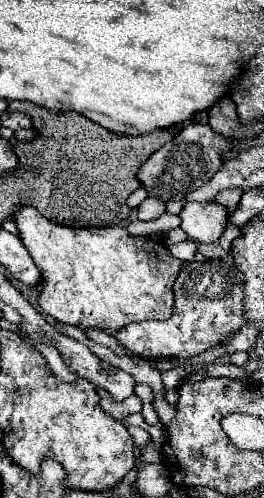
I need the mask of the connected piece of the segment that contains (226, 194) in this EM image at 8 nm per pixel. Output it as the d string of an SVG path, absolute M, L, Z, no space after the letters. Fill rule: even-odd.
M233 188L233 190L221 190L215 200L217 200L221 206L225 206L227 210L233 211L235 210L235 206L239 204L242 194L243 190L237 190L237 188Z

